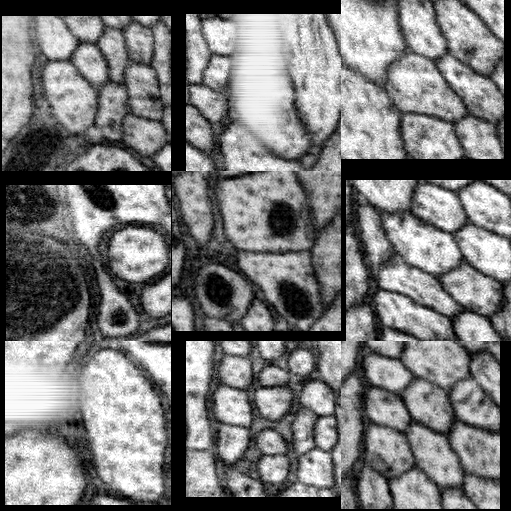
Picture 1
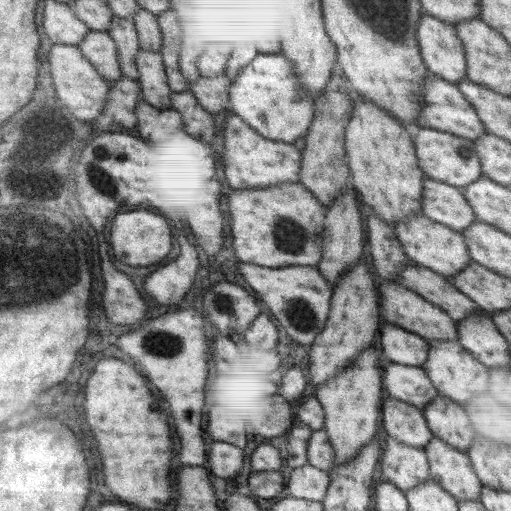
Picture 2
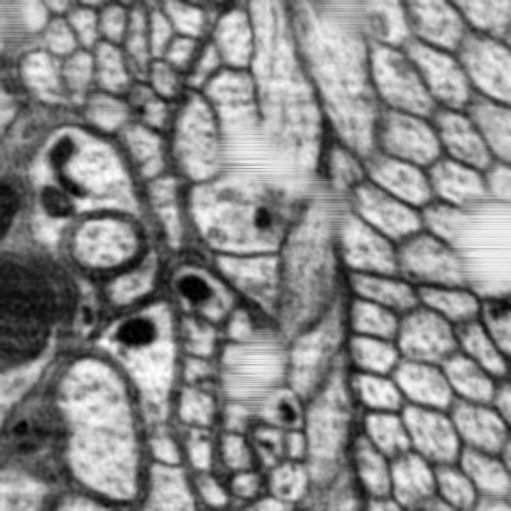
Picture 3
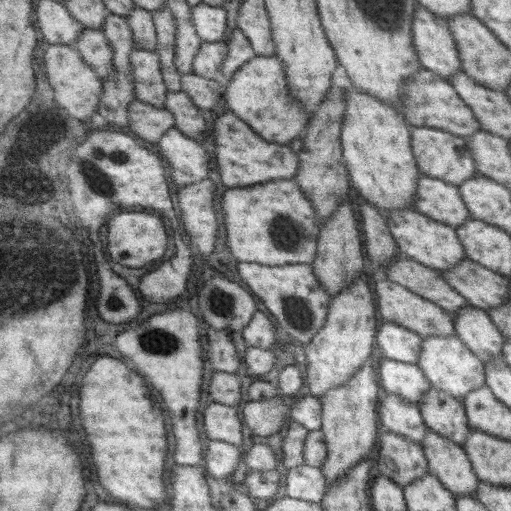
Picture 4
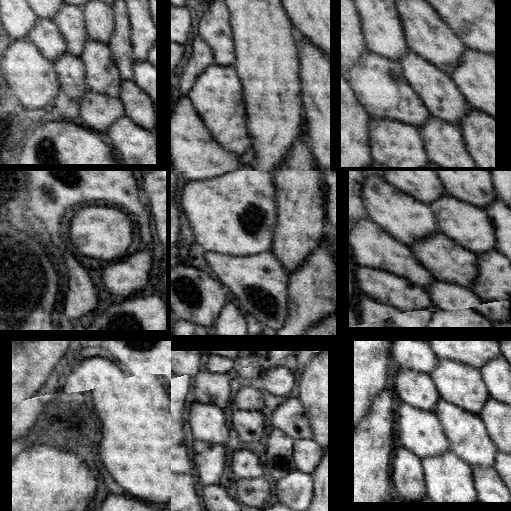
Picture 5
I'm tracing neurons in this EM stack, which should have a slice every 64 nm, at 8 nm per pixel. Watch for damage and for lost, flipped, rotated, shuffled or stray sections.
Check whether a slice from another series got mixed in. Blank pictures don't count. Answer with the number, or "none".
none

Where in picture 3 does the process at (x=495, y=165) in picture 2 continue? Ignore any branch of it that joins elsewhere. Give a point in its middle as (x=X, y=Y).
(x=460, y=140)

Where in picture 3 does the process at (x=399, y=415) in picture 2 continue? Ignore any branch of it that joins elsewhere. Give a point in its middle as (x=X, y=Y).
(x=374, y=392)

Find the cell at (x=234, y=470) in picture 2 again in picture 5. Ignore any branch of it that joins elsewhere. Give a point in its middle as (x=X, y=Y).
(x=210, y=459)

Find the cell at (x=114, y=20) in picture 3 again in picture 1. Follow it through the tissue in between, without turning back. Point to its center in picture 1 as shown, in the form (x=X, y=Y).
(x=140, y=40)

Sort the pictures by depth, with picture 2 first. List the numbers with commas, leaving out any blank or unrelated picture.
2, 4, 1, 5, 3

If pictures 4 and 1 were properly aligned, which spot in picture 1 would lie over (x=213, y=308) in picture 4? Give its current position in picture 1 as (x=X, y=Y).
(x=214, y=298)

